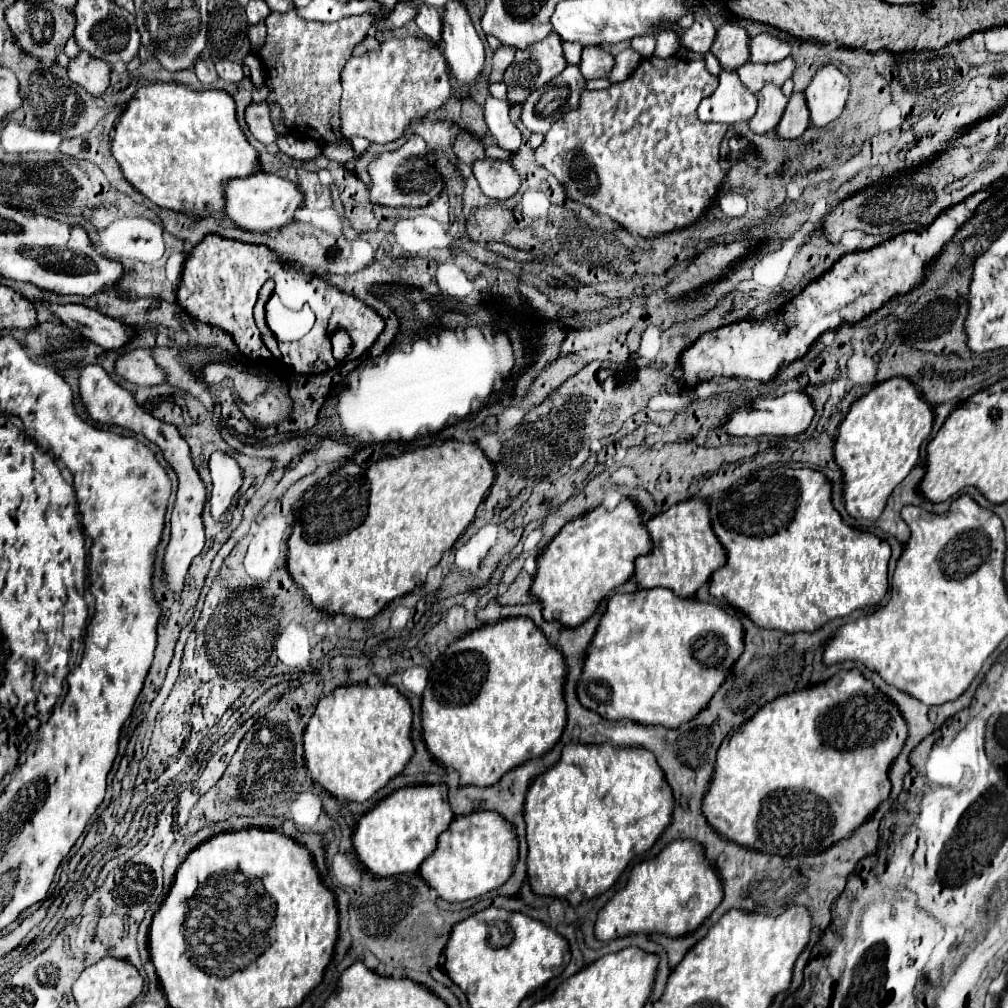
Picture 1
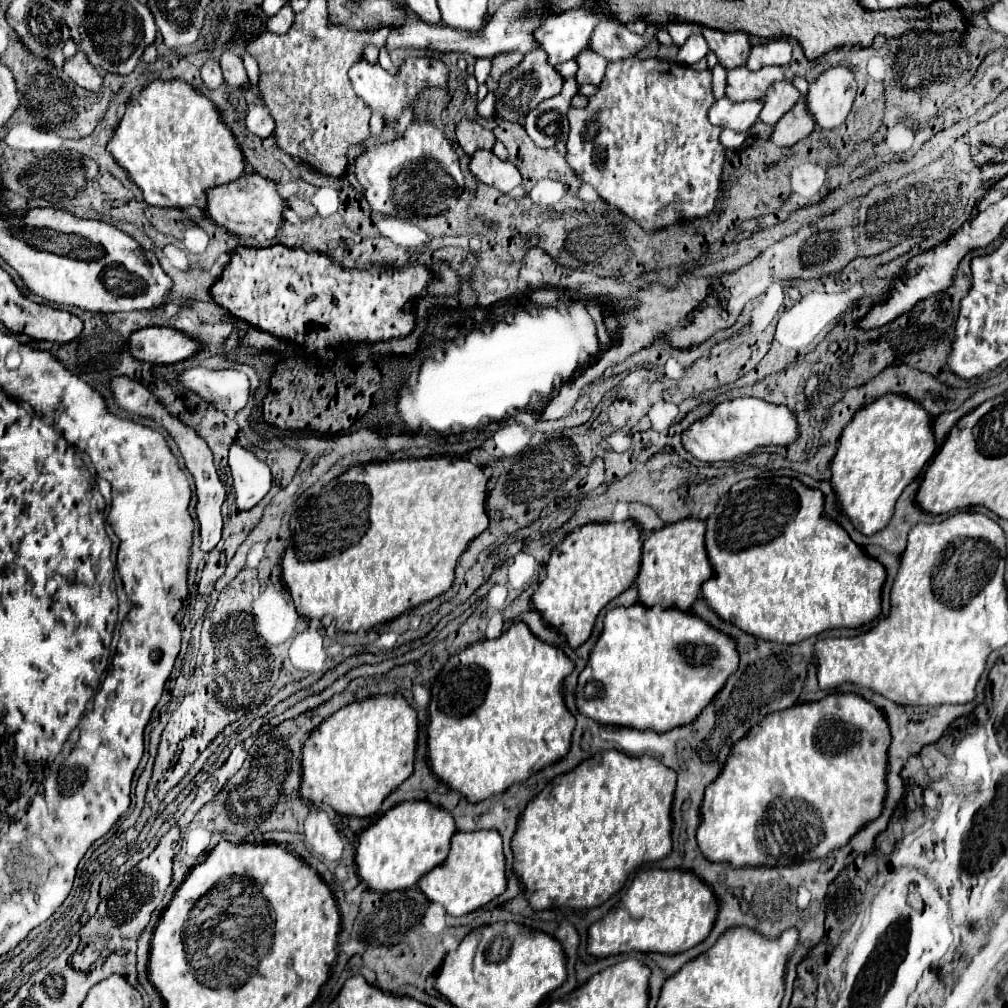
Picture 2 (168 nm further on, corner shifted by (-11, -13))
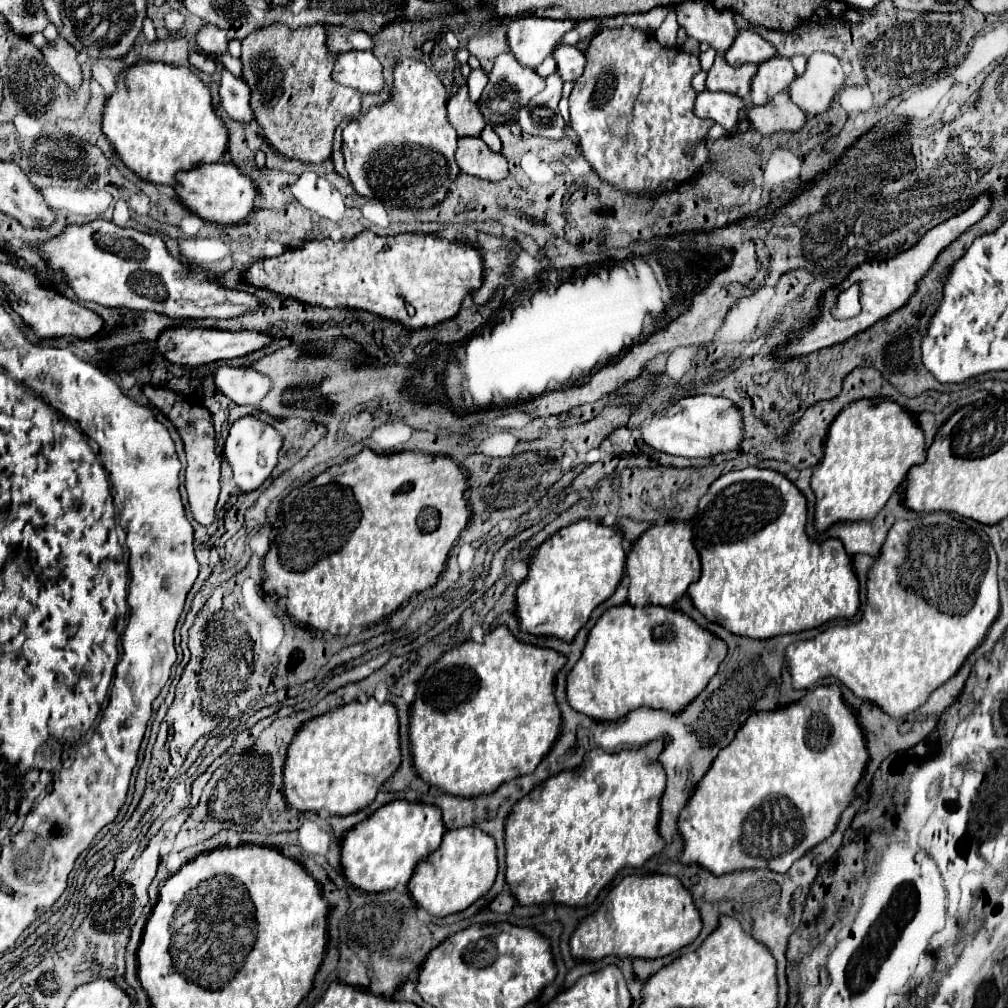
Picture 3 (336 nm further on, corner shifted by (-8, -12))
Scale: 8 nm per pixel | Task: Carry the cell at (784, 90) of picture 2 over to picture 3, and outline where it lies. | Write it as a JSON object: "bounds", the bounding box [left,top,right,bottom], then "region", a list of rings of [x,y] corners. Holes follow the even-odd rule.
{"bounds":[752,59,796,107],"region":[[[770,59],[758,67],[756,79],[752,81],[752,103],[762,107],[772,101],[776,93],[788,91],[792,81],[796,79],[796,71],[788,59]]]}

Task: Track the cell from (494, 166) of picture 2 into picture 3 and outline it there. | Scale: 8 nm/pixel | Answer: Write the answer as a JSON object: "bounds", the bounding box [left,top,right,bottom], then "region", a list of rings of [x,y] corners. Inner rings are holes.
{"bounds":[456,137,508,181],"region":[[[480,137],[458,139],[456,163],[462,173],[486,181],[502,181],[508,177],[508,161],[504,155],[492,153]]]}

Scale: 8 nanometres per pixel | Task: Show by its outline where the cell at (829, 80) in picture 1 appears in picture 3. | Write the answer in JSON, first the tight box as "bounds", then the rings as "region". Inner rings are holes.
{"bounds":[790,53,846,115],"region":[[[816,53],[808,59],[804,75],[794,79],[790,97],[806,115],[820,115],[830,109],[836,93],[844,85],[844,79],[846,75],[834,55]]]}

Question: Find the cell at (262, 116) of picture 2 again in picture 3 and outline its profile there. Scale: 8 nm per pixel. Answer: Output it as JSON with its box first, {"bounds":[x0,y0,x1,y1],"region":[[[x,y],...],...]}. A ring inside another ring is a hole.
{"bounds":[220,71,254,123],"region":[[[222,71],[222,83],[220,83],[220,99],[224,111],[230,115],[230,119],[238,123],[254,123],[254,111],[250,107],[252,91],[244,83],[244,79],[234,77],[230,71]]]}

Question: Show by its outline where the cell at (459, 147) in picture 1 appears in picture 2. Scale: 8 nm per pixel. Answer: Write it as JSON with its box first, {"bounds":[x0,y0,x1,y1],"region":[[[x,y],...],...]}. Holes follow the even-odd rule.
{"bounds":[455,116,495,156],"region":[[[463,116],[457,126],[455,126],[455,132],[457,132],[457,140],[461,144],[461,148],[471,156],[477,148],[485,148],[485,150],[491,150],[493,148],[493,142],[495,142],[495,136],[491,130],[483,128],[479,122],[475,122],[475,118],[471,116]]]}

